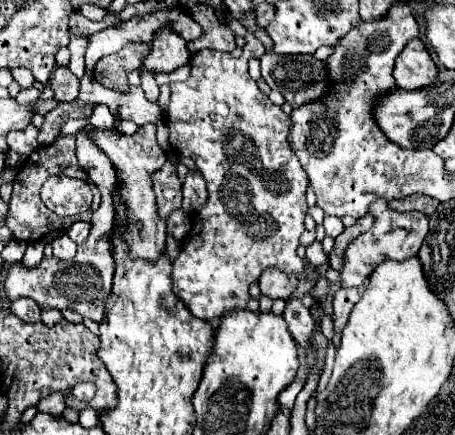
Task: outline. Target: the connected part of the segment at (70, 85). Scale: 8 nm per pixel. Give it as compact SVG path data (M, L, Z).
M56 68L50 76L48 86L54 90L54 98L56 100L64 100L64 102L72 102L78 98L80 90L80 80L68 70L68 68Z

